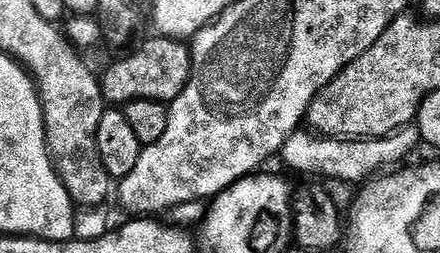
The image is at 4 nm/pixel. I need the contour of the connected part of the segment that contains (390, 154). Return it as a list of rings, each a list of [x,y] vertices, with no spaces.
[[[409,123],[405,125],[403,128],[399,128],[396,132],[391,133],[390,136],[373,136],[365,140],[352,140],[350,138],[343,138],[341,139],[340,137],[322,137],[320,135],[317,135],[316,133],[307,131],[303,132],[304,130],[296,130],[291,133],[291,136],[289,139],[283,143],[282,147],[280,148],[279,151],[279,156],[280,158],[282,157],[284,162],[293,170],[301,173],[301,174],[307,174],[309,178],[321,178],[317,176],[325,176],[327,178],[331,178],[333,180],[337,180],[343,184],[355,184],[358,185],[360,182],[365,182],[369,180],[371,177],[374,177],[376,174],[382,173],[384,170],[390,169],[392,166],[398,165],[400,162],[398,160],[403,160],[406,158],[407,155],[410,154],[411,151],[414,150],[415,147],[420,147],[421,141],[419,138],[419,130],[418,127],[414,123]]]

